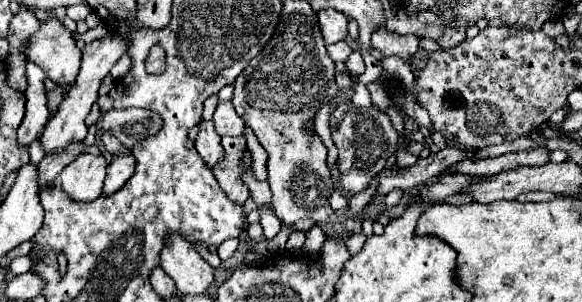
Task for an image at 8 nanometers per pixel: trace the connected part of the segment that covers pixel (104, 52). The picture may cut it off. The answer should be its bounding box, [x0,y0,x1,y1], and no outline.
[41,32,127,152]

